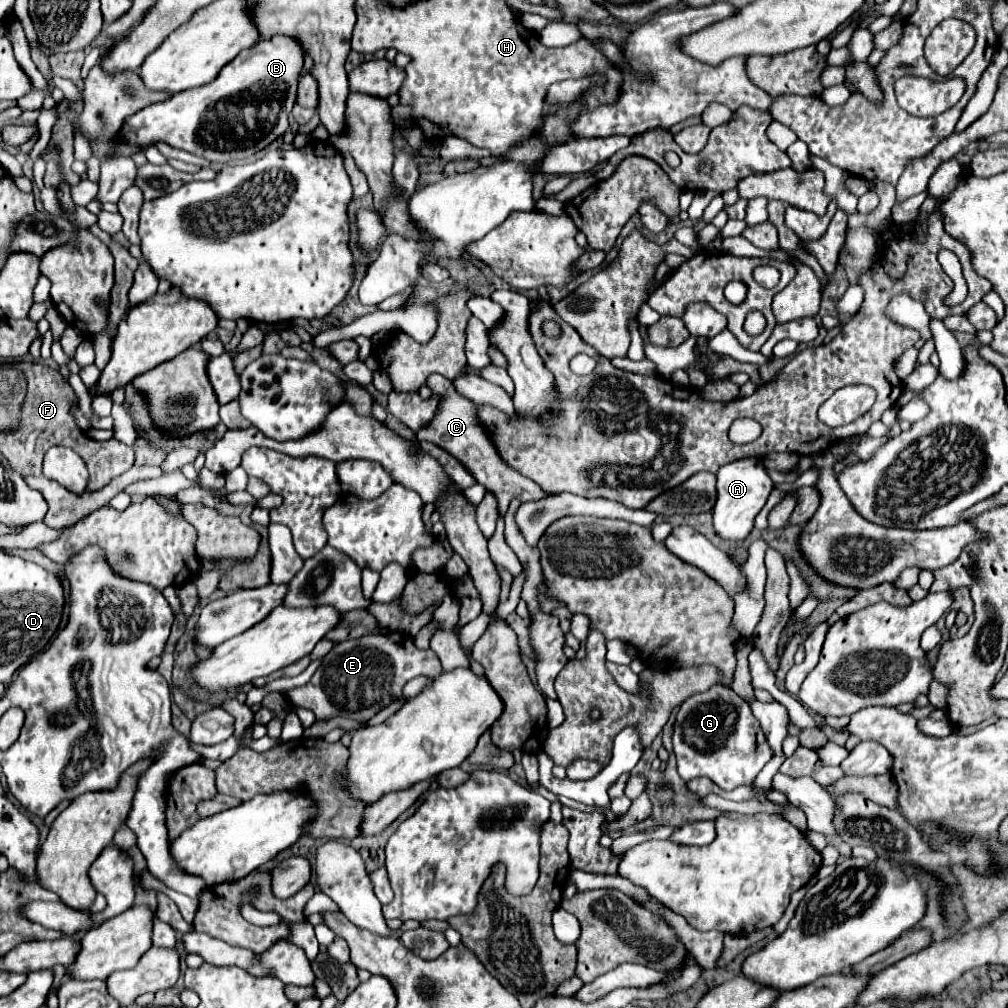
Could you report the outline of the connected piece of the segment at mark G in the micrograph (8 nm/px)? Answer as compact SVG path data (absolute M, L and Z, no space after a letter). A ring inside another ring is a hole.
M717 685L681 703L675 721L673 749L683 781L709 777L723 791L733 791L739 785L753 783L765 763L773 757L773 749L765 741L759 721L753 717L749 705L735 695L733 689Z

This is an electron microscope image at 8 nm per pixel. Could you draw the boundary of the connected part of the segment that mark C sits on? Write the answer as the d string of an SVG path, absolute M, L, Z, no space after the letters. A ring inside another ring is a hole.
M432 374L427 381L427 387L434 393L443 395L443 407L441 413L425 427L417 433L419 441L429 441L429 443L437 443L437 447L445 449L449 455L453 455L457 461L463 463L463 467L477 479L477 483L481 483L489 493L493 493L497 497L497 505L499 505L499 517L505 517L505 511L509 509L509 501L519 499L519 501L533 501L533 499L541 499L547 493L543 493L539 489L537 483L533 483L527 477L521 477L517 471L509 469L501 457L497 455L491 439L487 437L485 429L481 423L477 423L477 411L475 405L461 397L453 383L447 377L441 377L440 374Z

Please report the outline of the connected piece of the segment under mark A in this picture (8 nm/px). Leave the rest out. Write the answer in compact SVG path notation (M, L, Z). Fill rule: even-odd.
M739 459L727 463L717 473L717 501L713 507L713 527L721 539L743 541L753 529L753 519L765 505L773 481L765 473L765 467L759 459Z

